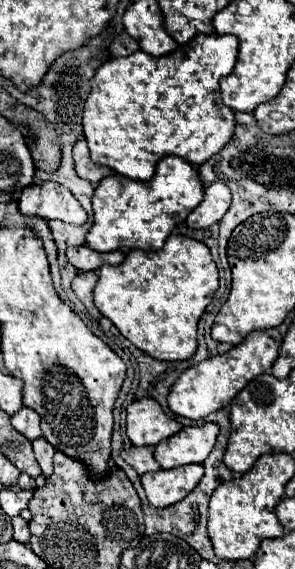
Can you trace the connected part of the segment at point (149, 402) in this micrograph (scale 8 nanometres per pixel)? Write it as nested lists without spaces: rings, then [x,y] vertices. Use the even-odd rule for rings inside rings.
[[[152,398],[134,400],[126,412],[126,432],[134,446],[154,446],[182,428]]]

